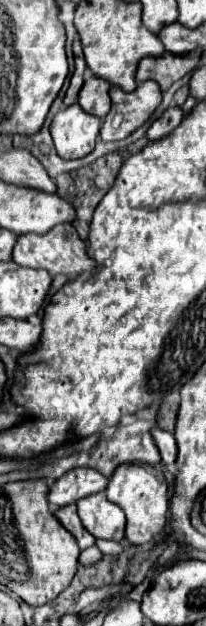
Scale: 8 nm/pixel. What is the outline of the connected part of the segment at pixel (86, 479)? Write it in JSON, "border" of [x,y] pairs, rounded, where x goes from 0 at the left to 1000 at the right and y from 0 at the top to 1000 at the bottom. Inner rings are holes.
{"border":[[[359,748],[243,776],[233,802],[252,815],[272,815],[291,808],[379,802],[388,796],[417,796],[437,789],[495,786],[515,783],[515,776],[524,776],[524,764],[495,760],[485,754],[447,748]]]}

